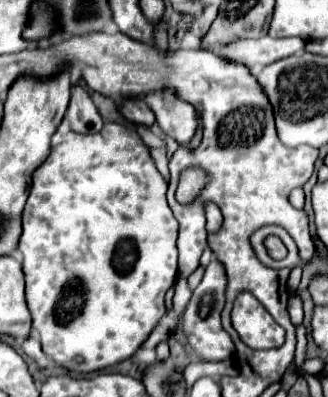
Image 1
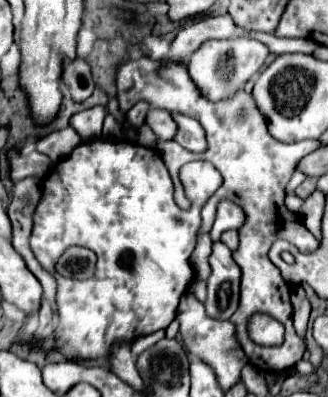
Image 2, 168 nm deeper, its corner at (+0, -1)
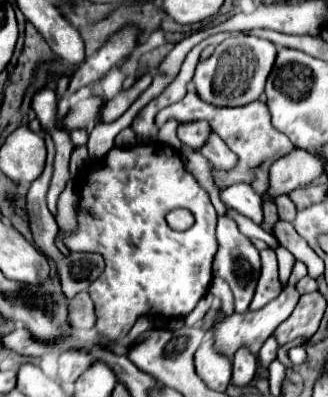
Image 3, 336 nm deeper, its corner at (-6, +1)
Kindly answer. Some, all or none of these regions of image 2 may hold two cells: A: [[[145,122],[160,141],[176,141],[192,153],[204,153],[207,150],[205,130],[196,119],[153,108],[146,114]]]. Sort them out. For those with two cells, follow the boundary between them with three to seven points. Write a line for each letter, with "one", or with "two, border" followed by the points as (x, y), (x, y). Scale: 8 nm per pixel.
A: two, border (171, 112), (177, 125), (173, 140)

